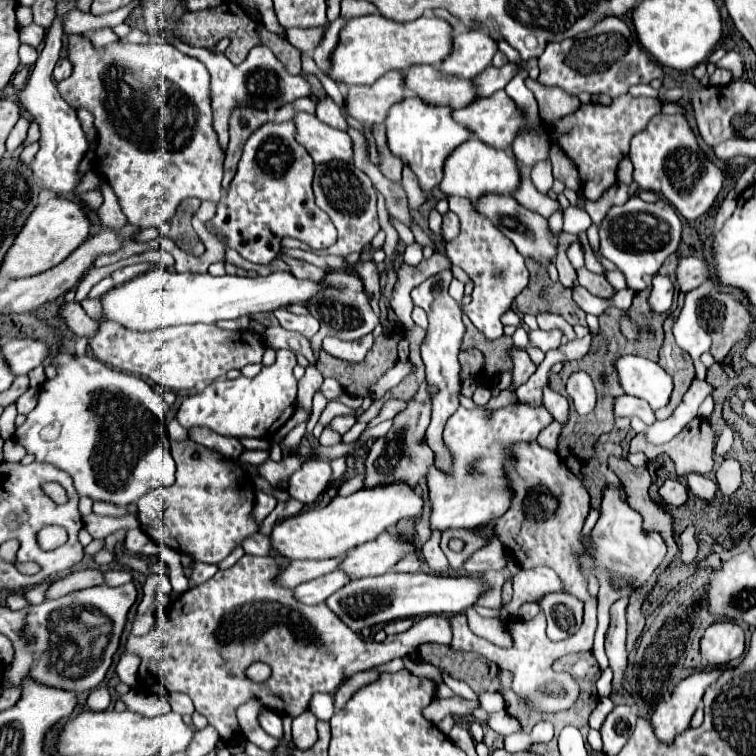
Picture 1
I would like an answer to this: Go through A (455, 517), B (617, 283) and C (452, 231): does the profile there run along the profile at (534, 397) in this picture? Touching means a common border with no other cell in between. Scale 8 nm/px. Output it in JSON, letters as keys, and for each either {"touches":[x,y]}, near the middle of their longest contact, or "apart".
{"A":{"touches":[530,405]},"B":"apart","C":"apart"}

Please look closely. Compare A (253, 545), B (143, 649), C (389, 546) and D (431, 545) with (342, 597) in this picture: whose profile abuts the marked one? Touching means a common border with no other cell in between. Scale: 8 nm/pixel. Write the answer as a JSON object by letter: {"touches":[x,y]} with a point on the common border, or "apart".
{"A":"apart","B":{"touches":[339,617]},"C":{"touches":[371,575]},"D":{"touches":[437,575]}}

